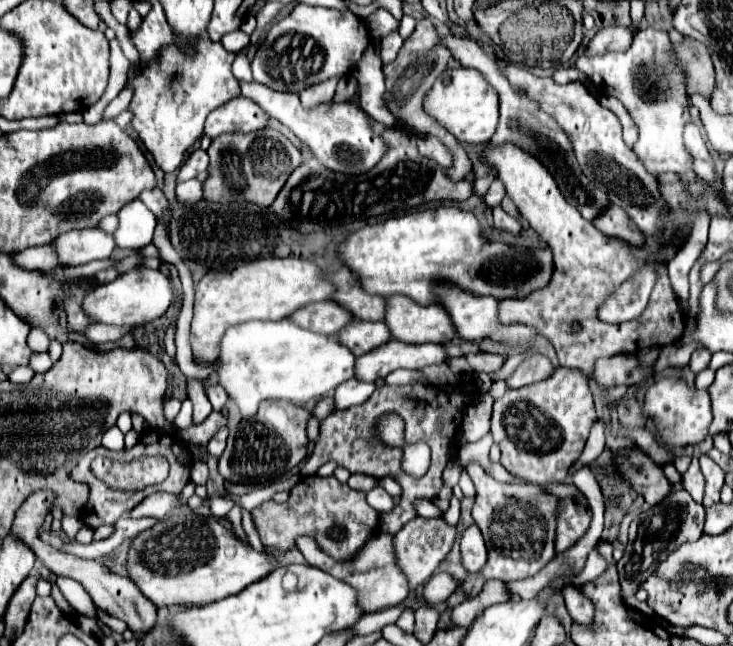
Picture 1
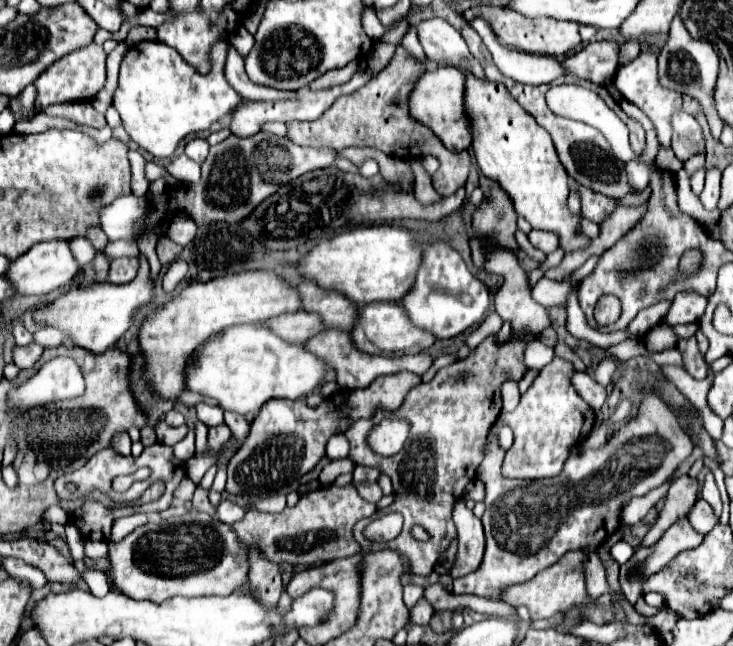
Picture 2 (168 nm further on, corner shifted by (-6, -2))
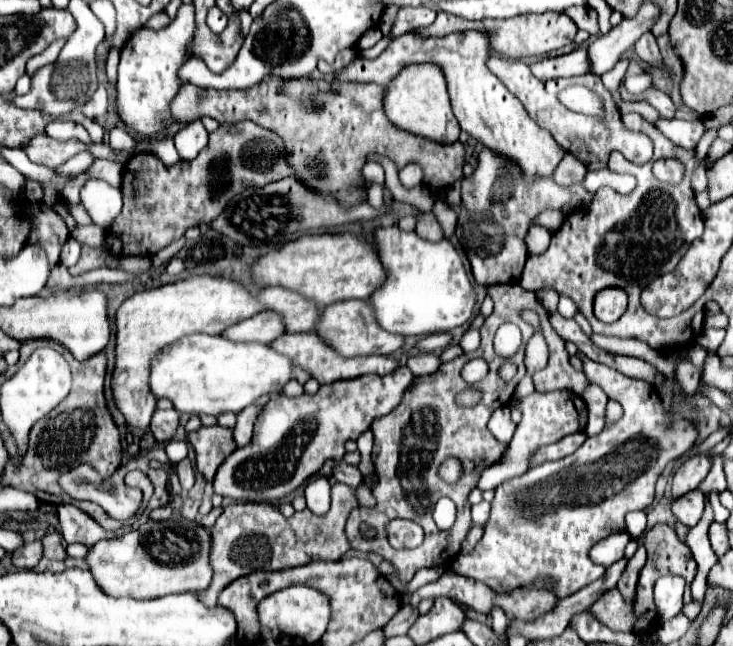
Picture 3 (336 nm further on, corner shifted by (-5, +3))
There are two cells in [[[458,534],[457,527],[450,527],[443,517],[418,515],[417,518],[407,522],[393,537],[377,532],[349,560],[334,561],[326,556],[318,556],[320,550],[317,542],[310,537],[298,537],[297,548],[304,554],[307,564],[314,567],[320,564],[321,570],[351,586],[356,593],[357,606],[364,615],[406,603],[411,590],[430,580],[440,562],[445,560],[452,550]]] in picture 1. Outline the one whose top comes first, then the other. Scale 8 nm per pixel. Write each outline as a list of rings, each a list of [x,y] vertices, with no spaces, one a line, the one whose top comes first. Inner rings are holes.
[[[443,517],[413,518],[393,536],[395,564],[408,581],[409,588],[414,590],[426,584],[437,570],[440,562],[445,560],[458,535],[457,527],[450,527]]]
[[[377,532],[364,543],[362,549],[358,550],[353,558],[345,561],[334,561],[326,556],[318,556],[320,550],[318,550],[317,542],[310,537],[298,537],[297,548],[304,554],[307,564],[314,567],[320,564],[321,570],[339,578],[355,590],[357,606],[363,615],[406,603],[406,598],[411,593],[408,581],[395,564],[393,537],[390,534]]]

